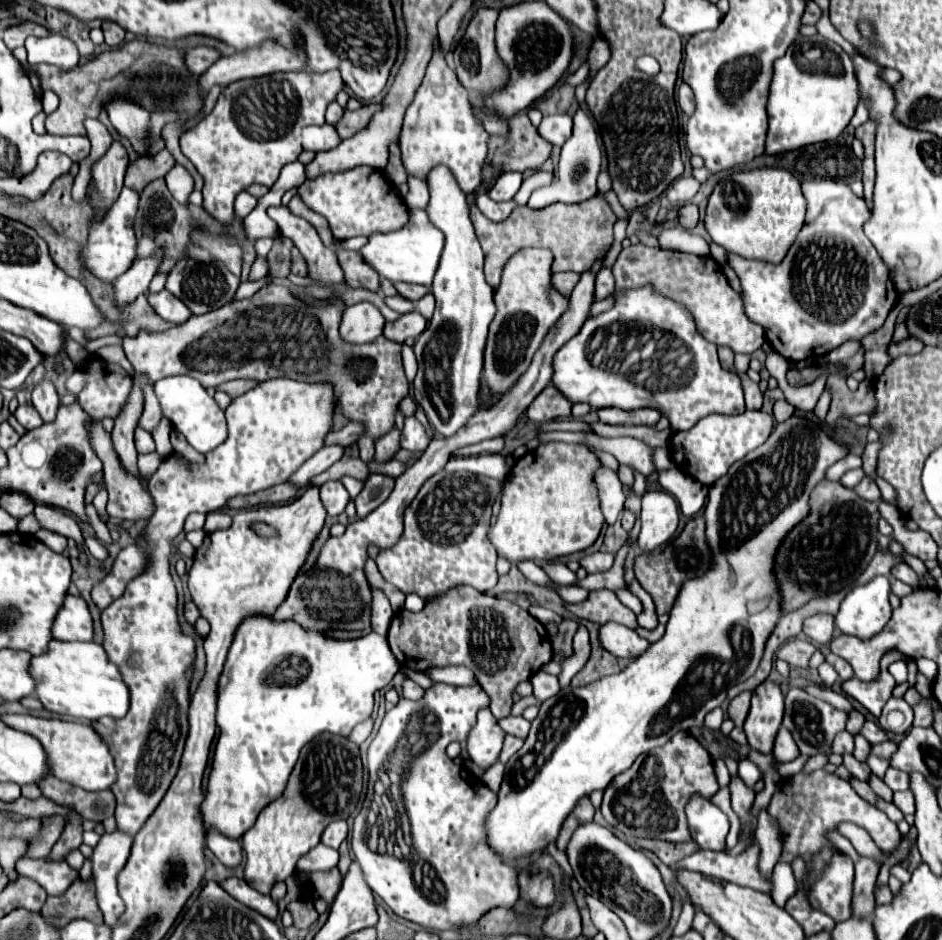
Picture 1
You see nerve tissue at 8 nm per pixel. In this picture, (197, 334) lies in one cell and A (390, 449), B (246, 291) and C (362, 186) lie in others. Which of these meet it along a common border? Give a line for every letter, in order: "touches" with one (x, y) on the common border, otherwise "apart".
A: touches (378, 438)
B: touches (253, 295)
C: apart

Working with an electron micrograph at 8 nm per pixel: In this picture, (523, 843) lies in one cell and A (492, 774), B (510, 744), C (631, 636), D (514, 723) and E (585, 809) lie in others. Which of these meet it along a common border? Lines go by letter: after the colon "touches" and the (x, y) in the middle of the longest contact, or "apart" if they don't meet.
A: touches (502, 778)
B: touches (515, 751)
C: touches (640, 654)
D: touches (528, 731)
E: touches (568, 814)

